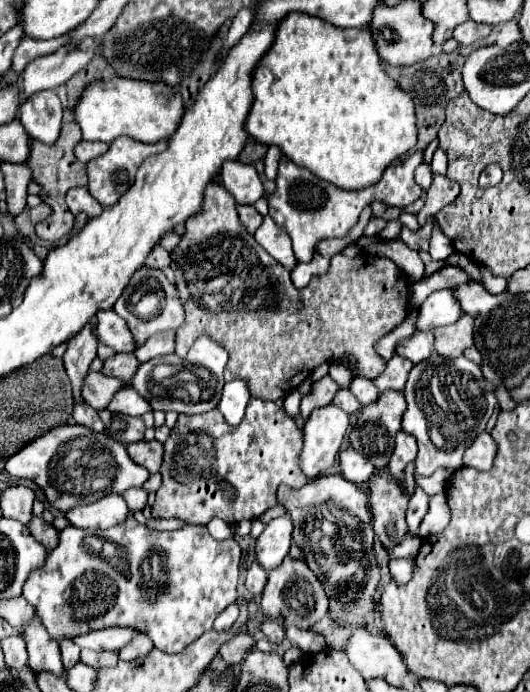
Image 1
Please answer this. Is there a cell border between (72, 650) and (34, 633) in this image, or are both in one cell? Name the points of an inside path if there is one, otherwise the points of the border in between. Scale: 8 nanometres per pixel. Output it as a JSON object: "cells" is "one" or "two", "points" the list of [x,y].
{"cells":"two","points":[[60,642],[62,662],[66,671]]}

